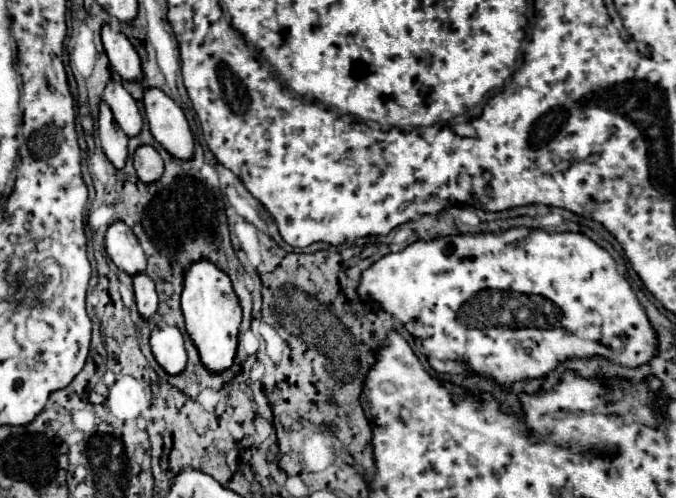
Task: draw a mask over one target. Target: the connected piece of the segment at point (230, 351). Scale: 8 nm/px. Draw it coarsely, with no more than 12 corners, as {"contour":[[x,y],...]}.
{"contour":[[190,263],[180,303],[210,371],[236,355],[242,309],[228,275]]}

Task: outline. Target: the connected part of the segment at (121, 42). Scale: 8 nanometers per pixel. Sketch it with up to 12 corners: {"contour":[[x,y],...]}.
{"contour":[[102,25],[102,43],[122,79],[142,77],[140,57],[122,31]]}

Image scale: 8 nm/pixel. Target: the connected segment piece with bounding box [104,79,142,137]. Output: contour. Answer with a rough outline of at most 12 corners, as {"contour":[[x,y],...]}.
{"contour":[[110,79],[104,101],[128,137],[142,129],[142,115],[120,81]]}

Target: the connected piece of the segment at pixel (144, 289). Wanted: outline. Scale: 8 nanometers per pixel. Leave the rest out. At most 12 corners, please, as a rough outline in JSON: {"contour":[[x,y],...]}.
{"contour":[[148,273],[134,275],[136,305],[150,319],[158,295]]}

